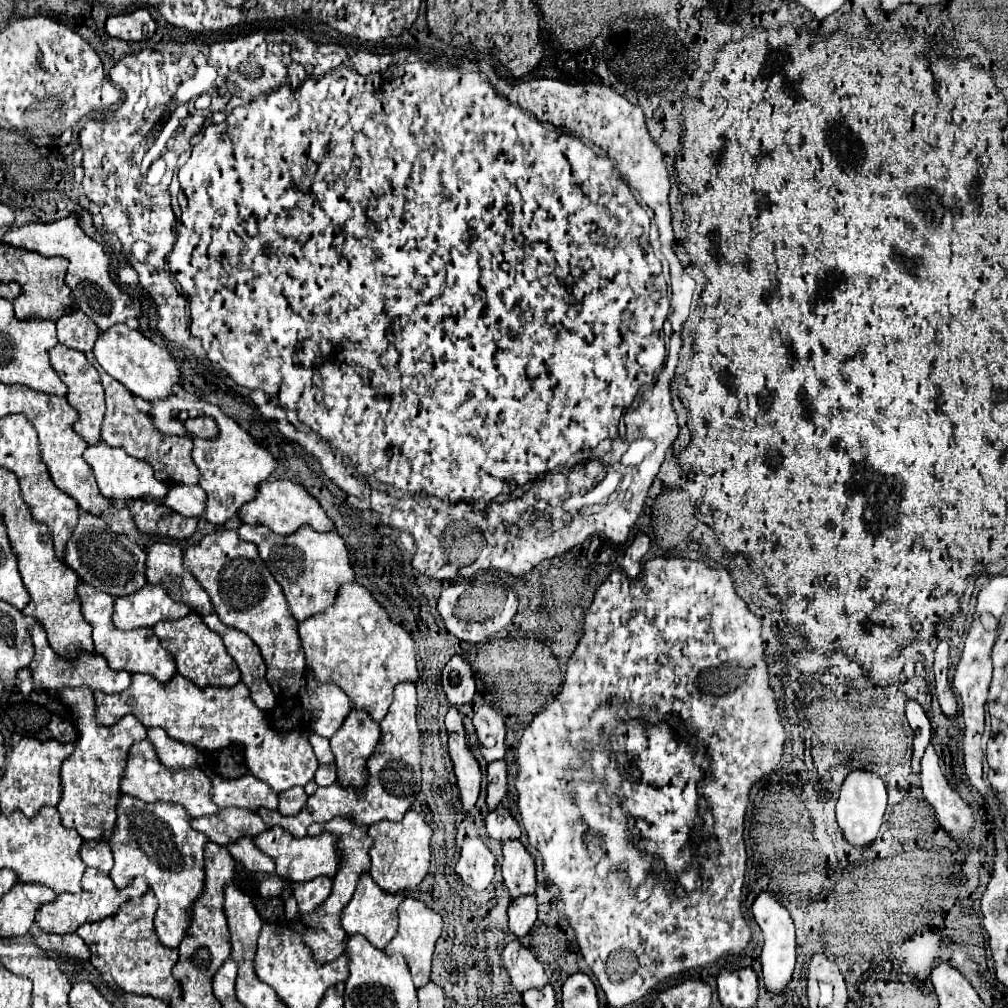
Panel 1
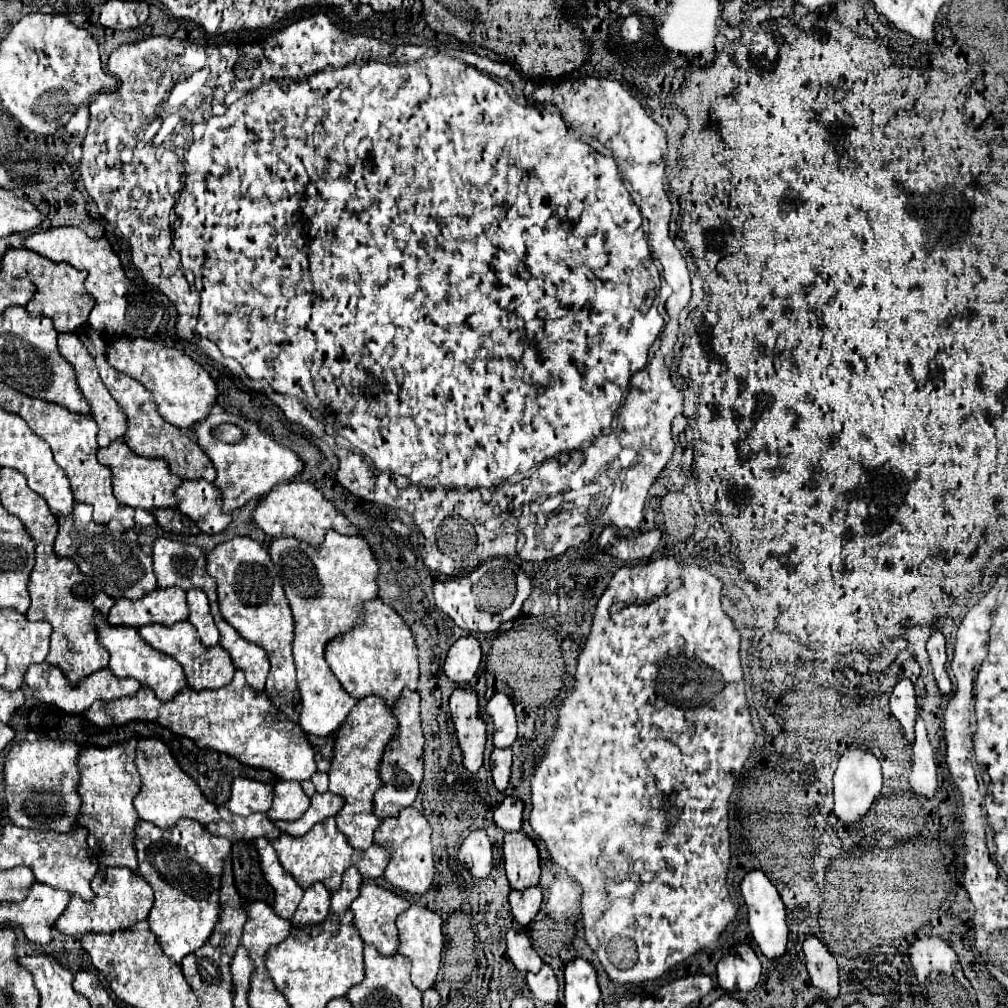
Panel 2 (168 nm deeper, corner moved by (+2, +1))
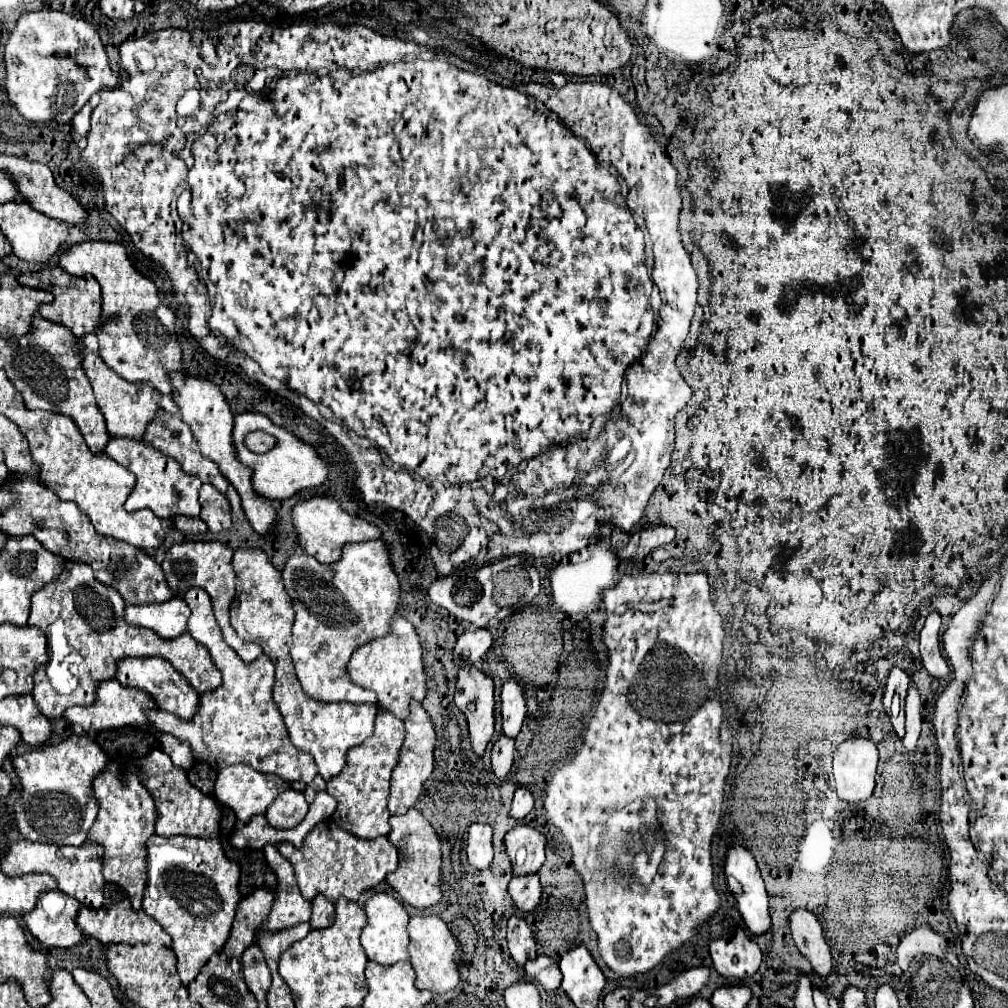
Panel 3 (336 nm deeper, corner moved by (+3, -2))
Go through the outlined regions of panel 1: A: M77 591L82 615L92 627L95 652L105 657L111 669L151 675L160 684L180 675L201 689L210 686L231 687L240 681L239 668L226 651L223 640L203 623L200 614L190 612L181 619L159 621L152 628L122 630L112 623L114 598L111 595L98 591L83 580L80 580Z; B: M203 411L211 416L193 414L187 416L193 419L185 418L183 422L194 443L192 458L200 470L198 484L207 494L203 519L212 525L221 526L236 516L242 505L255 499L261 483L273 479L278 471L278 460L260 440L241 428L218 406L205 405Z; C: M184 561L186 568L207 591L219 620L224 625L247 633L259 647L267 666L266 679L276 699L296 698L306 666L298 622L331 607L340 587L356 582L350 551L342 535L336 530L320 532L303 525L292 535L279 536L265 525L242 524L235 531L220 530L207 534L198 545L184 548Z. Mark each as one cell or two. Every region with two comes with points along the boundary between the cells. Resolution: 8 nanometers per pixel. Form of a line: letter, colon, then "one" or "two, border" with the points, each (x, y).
A: two, border (152, 628), (160, 644), (175, 659), (179, 674)
B: two, border (211, 415), (218, 427), (217, 436), (214, 439), (192, 436)
C: two, border (236, 530), (241, 538), (257, 547), (258, 554), (278, 582), (289, 610), (297, 622)

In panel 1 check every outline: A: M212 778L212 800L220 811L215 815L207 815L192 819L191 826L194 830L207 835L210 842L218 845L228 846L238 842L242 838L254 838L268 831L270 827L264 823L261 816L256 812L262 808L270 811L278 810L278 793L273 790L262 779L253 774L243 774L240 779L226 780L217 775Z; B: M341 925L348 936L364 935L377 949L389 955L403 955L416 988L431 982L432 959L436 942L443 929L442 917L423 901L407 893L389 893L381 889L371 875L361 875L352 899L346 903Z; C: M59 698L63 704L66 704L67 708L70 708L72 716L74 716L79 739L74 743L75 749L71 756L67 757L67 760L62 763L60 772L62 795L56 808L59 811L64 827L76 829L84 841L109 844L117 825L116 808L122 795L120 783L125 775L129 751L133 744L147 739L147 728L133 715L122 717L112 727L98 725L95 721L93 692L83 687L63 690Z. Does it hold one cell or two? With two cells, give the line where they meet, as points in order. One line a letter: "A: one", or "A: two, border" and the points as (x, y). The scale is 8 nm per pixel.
A: two, border (220, 809), (224, 809), (227, 806), (239, 806), (255, 812)
B: two, border (407, 894), (397, 908), (396, 932), (384, 947), (384, 950)
C: one

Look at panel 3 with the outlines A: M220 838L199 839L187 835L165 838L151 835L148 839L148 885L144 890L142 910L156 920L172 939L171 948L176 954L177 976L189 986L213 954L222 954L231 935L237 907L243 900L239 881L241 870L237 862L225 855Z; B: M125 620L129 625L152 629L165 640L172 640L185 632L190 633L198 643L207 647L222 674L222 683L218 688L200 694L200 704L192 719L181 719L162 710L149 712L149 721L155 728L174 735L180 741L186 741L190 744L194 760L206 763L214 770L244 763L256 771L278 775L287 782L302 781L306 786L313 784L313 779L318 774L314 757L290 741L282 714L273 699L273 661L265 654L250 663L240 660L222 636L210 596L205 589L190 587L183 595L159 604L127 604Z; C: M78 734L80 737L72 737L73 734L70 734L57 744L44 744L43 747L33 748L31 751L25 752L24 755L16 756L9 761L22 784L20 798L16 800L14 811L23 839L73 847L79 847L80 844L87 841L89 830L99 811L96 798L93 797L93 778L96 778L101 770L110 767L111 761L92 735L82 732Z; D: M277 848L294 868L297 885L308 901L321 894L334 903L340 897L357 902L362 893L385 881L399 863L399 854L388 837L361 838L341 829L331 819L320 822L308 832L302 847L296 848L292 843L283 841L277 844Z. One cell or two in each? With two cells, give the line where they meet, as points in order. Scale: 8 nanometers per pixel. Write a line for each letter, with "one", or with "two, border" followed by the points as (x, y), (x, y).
A: one
B: two, border (182, 595), (190, 611), (186, 623), (187, 631)
C: one
D: one

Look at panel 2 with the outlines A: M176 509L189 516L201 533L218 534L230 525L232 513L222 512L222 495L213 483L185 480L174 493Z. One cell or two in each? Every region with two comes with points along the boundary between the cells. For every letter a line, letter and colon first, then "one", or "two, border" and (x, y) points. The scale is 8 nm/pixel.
A: one

